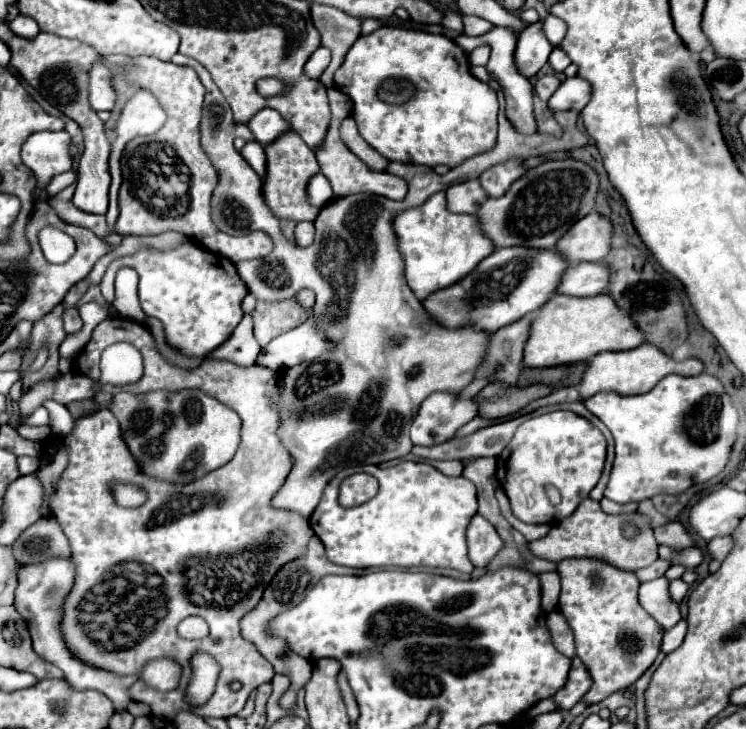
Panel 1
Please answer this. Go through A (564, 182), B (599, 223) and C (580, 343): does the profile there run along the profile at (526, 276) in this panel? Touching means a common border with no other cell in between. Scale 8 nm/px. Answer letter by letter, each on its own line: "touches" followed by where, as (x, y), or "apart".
A: touches (526, 246)
B: touches (563, 255)
C: touches (544, 304)

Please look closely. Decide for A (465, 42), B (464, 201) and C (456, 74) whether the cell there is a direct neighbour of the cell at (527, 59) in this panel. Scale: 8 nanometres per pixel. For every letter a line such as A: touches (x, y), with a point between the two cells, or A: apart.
A: touches (514, 58)
B: apart
C: apart

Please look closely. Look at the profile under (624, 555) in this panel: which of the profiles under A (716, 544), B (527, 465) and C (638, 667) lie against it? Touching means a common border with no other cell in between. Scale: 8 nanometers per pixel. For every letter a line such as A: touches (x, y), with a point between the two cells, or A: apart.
A: apart
B: touches (572, 514)
C: touches (599, 558)

